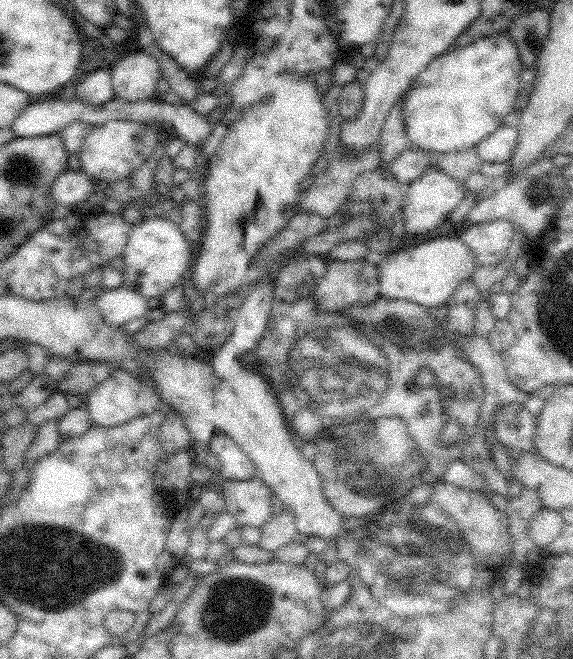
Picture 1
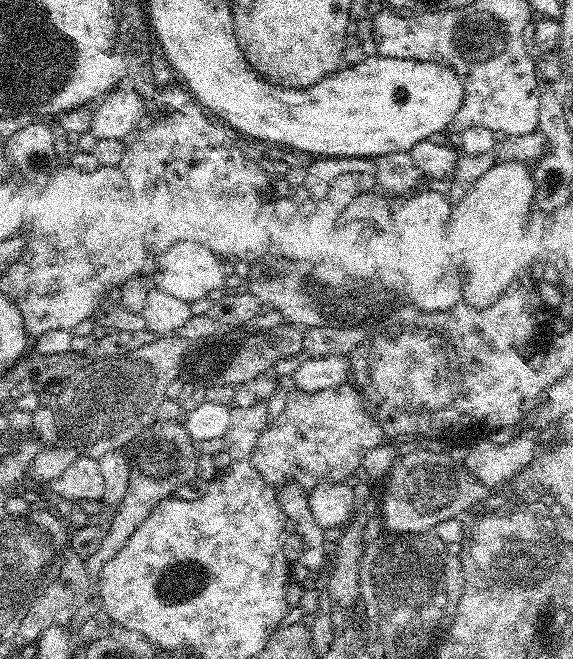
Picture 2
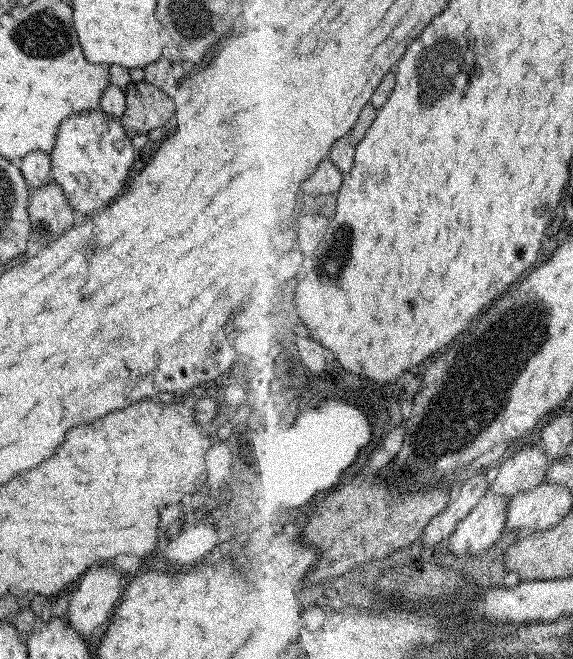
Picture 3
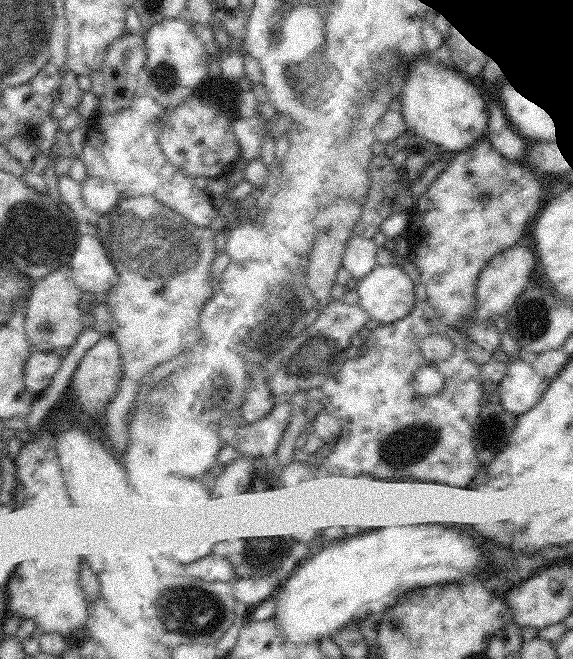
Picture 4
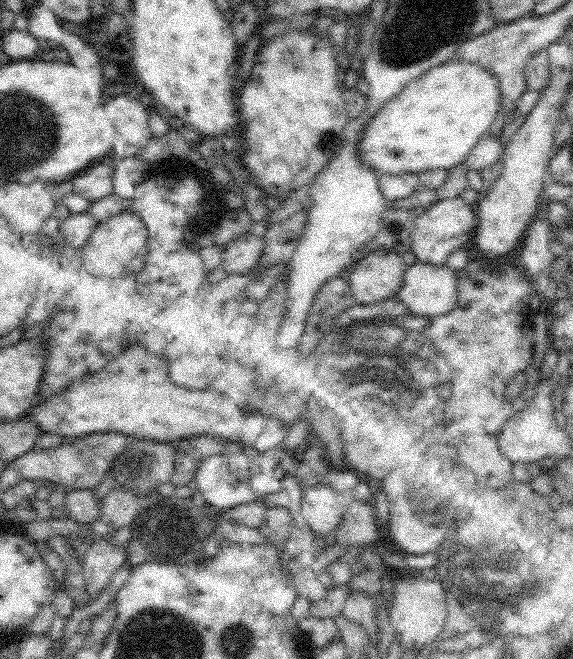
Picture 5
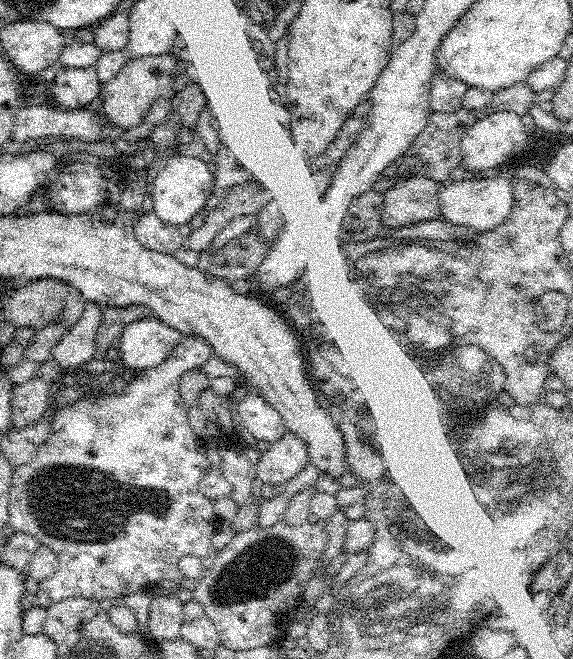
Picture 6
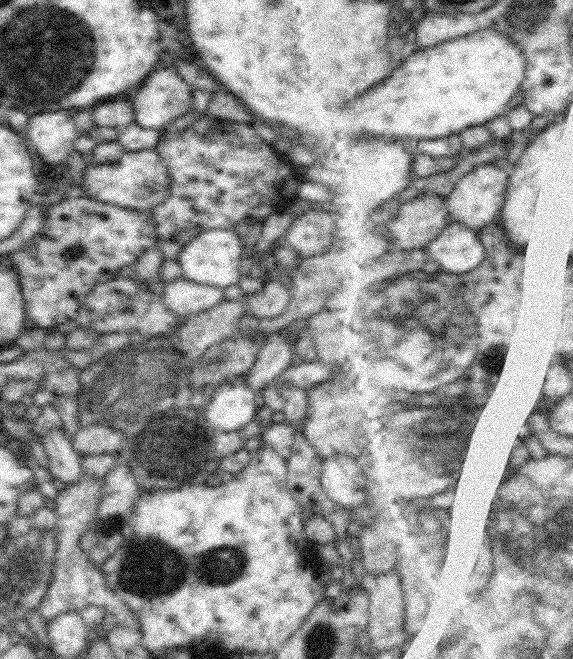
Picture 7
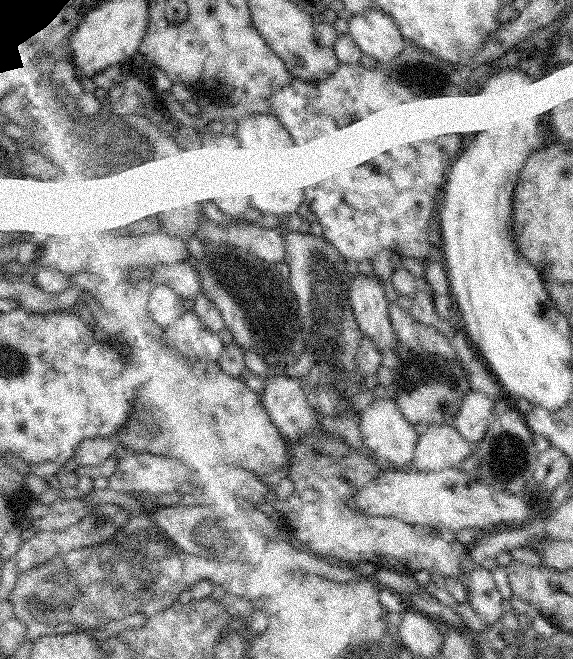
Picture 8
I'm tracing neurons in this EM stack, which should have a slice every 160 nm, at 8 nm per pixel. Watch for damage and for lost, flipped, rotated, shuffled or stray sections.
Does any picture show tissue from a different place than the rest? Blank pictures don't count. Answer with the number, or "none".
3

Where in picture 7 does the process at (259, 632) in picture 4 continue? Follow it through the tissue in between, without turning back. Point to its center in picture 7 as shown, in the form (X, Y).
(537, 17)

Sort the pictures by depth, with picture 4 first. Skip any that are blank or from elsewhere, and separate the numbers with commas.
4, 8, 2, 7, 5, 6, 1

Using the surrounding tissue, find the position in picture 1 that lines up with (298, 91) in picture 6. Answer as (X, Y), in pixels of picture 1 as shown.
(225, 187)

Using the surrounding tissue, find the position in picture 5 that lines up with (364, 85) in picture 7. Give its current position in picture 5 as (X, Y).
(318, 133)

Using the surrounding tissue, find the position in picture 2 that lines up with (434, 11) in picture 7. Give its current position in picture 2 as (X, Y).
(391, 24)

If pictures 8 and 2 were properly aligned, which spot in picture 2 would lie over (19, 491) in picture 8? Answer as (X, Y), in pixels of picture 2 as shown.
(288, 644)

